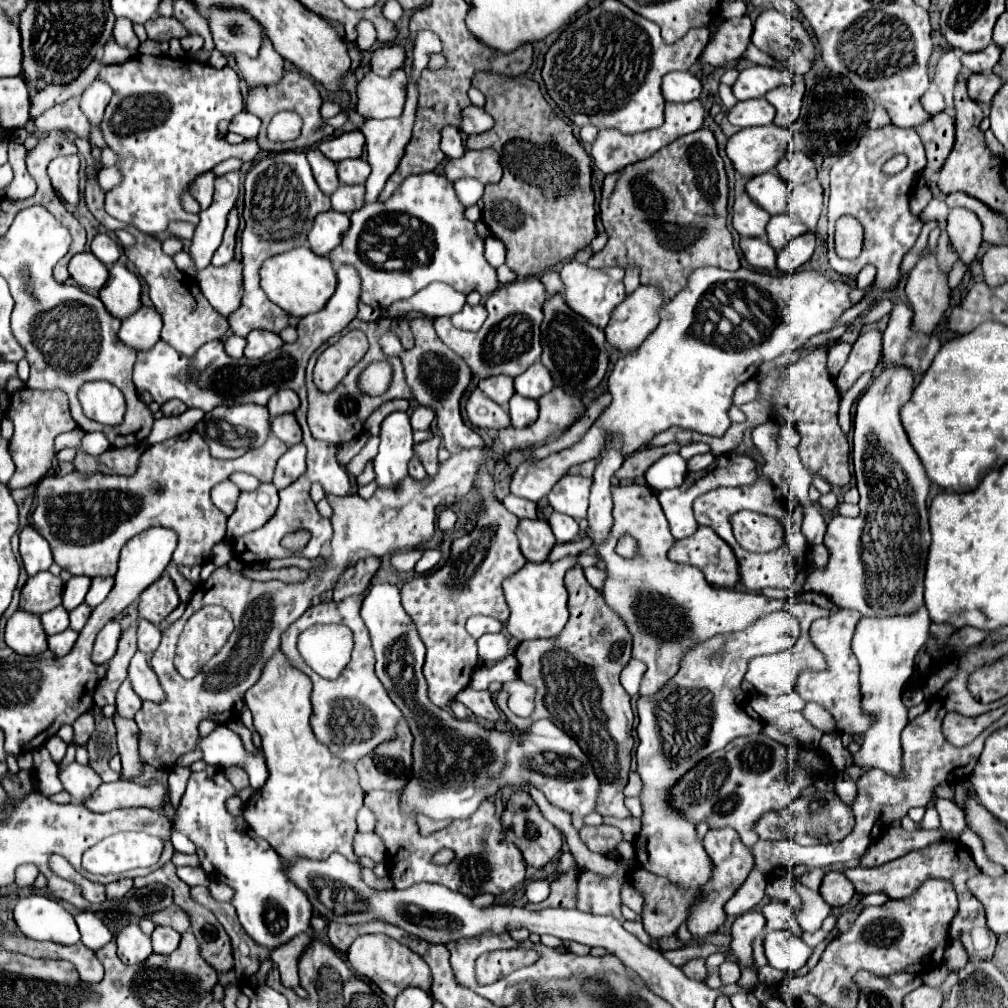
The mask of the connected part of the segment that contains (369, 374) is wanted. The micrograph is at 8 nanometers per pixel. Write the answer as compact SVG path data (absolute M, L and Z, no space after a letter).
M372 362L358 378L360 392L368 396L380 396L388 390L392 380L392 366L390 362Z

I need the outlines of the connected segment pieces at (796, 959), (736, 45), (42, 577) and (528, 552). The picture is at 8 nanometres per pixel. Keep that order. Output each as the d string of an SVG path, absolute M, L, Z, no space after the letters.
M772 930L764 936L764 950L768 964L786 972L800 970L812 954L812 948L806 946L798 936L788 930Z
M748 16L724 20L718 26L716 34L708 40L700 60L704 64L710 64L712 68L718 68L732 60L742 58L744 48L750 44L750 34L752 34L752 20Z
M40 572L32 578L28 578L28 582L22 588L20 594L20 608L42 616L44 612L56 608L62 602L62 580L60 576L54 576L50 572Z
M522 520L518 524L516 534L518 534L520 550L528 562L540 564L548 560L548 554L556 544L556 538L546 520Z

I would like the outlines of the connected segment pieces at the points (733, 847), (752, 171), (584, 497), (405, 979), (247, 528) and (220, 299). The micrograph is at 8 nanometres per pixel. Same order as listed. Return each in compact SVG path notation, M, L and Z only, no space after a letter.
M720 828L720 830L708 830L708 834L702 840L704 850L712 862L712 876L710 880L700 888L700 896L696 898L696 902L692 904L692 910L688 914L686 926L688 930L694 934L694 938L702 938L708 934L714 934L724 922L726 922L726 912L724 912L724 904L734 896L736 888L740 888L744 884L744 880L748 878L750 870L754 868L754 858L748 852L748 848L744 846L744 842L740 840L736 830L728 830L728 828Z
M776 124L738 130L728 138L726 154L734 168L752 178L772 170L788 152L792 134Z
M566 474L550 490L548 502L556 512L562 512L576 520L582 520L582 518L586 518L586 510L588 510L590 486L592 486L590 478Z
M386 934L358 936L352 942L346 958L348 958L352 970L358 976L362 976L366 980L372 980L390 998L396 998L408 986L422 988L424 992L430 992L430 996L432 996L432 990L430 990L432 988L432 976L430 976L428 964L416 952L412 952L410 948L404 948L404 944L388 938Z
M260 484L252 492L242 492L236 510L228 518L228 530L226 540L238 540L240 536L262 528L264 522L268 522L278 504L278 490L274 484Z
M230 260L230 264L224 264L220 268L206 266L196 274L196 280L200 284L202 294L208 298L208 302L228 316L228 312L236 310L240 306L242 296L242 262Z

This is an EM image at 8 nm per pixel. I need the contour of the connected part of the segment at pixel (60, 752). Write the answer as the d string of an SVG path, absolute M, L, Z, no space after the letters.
M52 736L52 738L48 738L48 742L46 742L46 748L50 750L50 754L52 754L52 760L56 762L56 764L60 764L60 760L64 758L64 754L66 754L66 748L68 748L68 744L62 740L62 738L58 738L58 736Z

